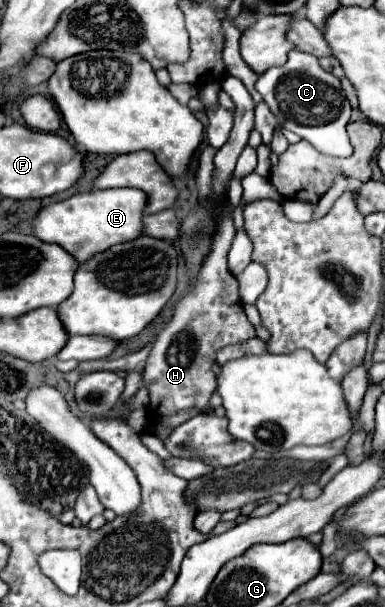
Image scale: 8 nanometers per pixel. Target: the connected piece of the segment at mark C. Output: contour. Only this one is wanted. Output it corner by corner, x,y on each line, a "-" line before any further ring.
292,50
284,66
270,68
258,78
256,90
262,94
282,128
298,134
304,140
310,140
314,148
334,150
348,142
346,124
352,110
350,102
340,88
340,80
322,70
316,56
302,50

